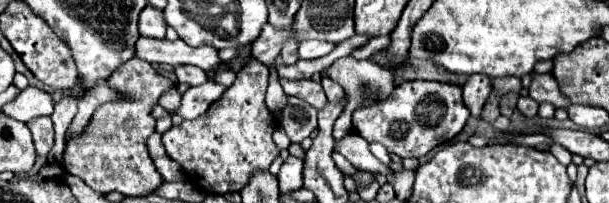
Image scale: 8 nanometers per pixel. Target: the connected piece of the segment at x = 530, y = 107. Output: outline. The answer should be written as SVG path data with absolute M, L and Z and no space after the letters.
M529 96L527 98L519 98L519 104L517 104L517 108L519 108L519 112L523 114L523 116L527 116L527 118L533 118L535 114L537 114L537 104L535 104L535 100L531 100Z

